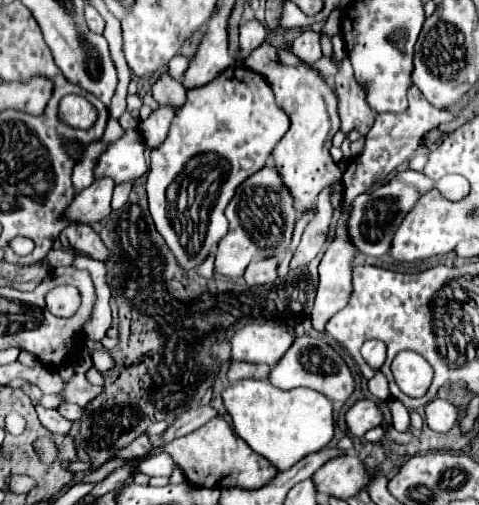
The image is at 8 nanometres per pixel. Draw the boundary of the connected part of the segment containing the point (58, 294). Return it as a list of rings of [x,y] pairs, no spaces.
[[[58,286],[48,292],[46,308],[56,316],[73,316],[80,306],[80,294],[74,286]]]

